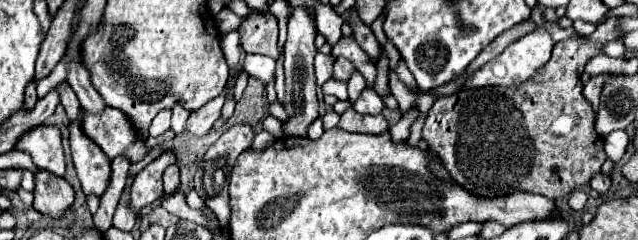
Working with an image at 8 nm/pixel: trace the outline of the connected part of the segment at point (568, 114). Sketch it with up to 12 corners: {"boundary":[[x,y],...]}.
{"boundary":[[619,19],[517,87],[439,97],[423,141],[477,197],[559,199],[605,161],[579,75]]}

